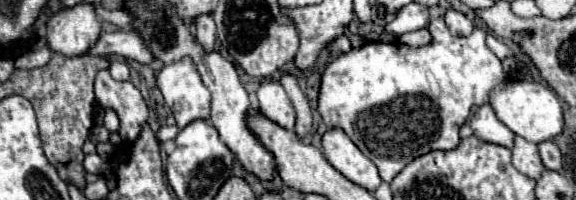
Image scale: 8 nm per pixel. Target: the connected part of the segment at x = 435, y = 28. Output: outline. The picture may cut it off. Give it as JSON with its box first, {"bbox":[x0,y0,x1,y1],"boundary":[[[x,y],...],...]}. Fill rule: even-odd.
{"bbox":[319,18,505,182],"boundary":[[[435,18],[429,22],[429,32],[433,36],[433,42],[427,46],[427,48],[407,48],[399,42],[365,42],[363,46],[359,48],[353,48],[351,52],[347,54],[341,54],[339,58],[335,58],[321,74],[321,88],[319,88],[319,114],[323,118],[323,122],[329,126],[329,128],[343,128],[347,132],[347,136],[355,142],[355,146],[377,166],[379,170],[379,176],[383,182],[391,182],[411,160],[431,152],[431,150],[453,150],[457,144],[459,144],[459,128],[465,124],[465,120],[469,118],[469,112],[473,106],[477,104],[483,104],[483,102],[489,102],[489,94],[491,90],[501,84],[505,80],[505,72],[503,72],[503,64],[501,60],[487,48],[485,44],[485,38],[487,38],[487,30],[483,28],[475,28],[471,32],[471,36],[467,38],[461,38],[461,36],[453,36],[445,24],[443,18]]]}

